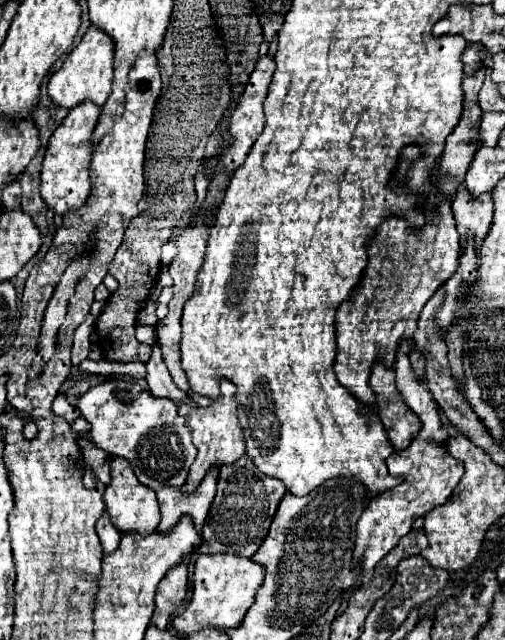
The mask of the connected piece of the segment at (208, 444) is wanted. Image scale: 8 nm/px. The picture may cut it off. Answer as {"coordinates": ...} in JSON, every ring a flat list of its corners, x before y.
{"coordinates":[[224,378,220,380,220,396,216,400,212,400,210,406,202,408,202,406,178,402,178,410,188,420,188,426,192,428,192,442,198,448,198,456,196,456,194,464,190,466,190,474,188,474,188,480,184,484,188,494,194,492,194,488,198,486,198,482,204,478,206,470,212,464,230,464,244,454,246,444,244,444,242,428,238,424,236,406,238,406,236,404,236,386,230,380,224,380]]}

